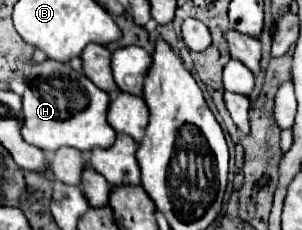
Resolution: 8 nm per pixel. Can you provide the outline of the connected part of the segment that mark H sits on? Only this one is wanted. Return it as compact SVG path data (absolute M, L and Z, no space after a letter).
M45 59L31 67L29 89L25 89L23 103L23 125L21 135L27 143L53 153L67 145L79 151L91 151L95 147L109 147L115 141L115 131L107 125L109 95L93 85L83 73L67 67L61 61Z

